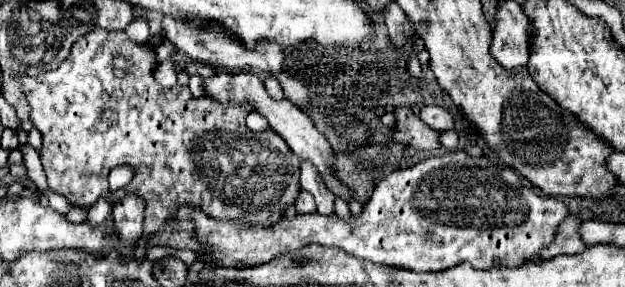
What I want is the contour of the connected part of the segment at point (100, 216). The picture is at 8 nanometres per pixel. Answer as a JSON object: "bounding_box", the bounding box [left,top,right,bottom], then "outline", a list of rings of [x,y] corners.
{"bounding_box":[86,199,112,227],"outline":[[[100,199],[94,207],[88,209],[88,215],[86,215],[86,223],[92,223],[94,227],[106,223],[110,219],[110,213],[112,213],[112,207],[106,199]]]}

